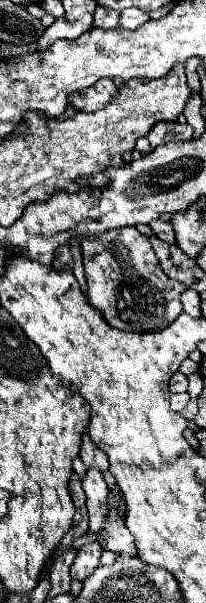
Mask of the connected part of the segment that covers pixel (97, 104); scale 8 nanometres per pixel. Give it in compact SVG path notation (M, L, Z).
M104 78L104 80L98 80L96 84L92 84L92 88L84 88L80 92L74 92L70 96L70 104L78 110L86 110L86 112L94 112L94 110L100 110L104 108L112 96L116 96L118 88L112 80Z

